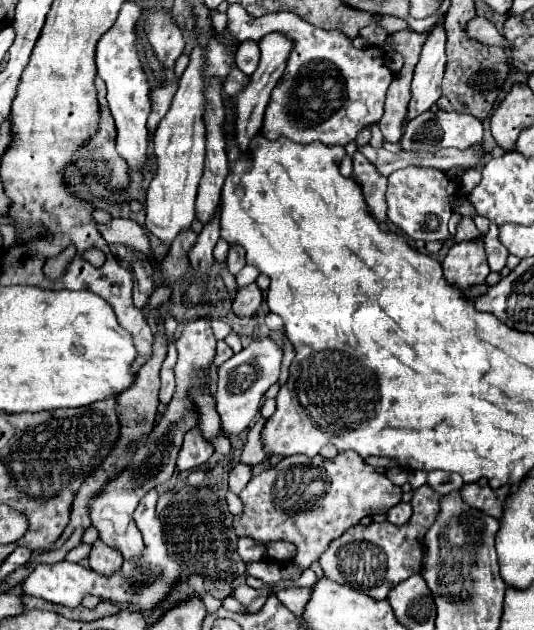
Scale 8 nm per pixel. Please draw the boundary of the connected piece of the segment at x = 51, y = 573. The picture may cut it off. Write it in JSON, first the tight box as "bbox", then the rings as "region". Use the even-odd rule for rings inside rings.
{"bbox":[23,490,181,610],"region":[[[151,490],[137,506],[135,510],[135,522],[137,528],[143,534],[145,540],[145,550],[141,554],[139,560],[129,562],[125,560],[121,570],[111,574],[111,576],[103,576],[91,568],[85,568],[81,564],[73,564],[73,562],[57,562],[57,564],[49,564],[49,566],[37,566],[37,570],[33,570],[33,574],[23,582],[23,590],[27,596],[39,596],[47,602],[53,604],[61,604],[65,608],[77,608],[81,606],[81,600],[91,594],[97,596],[101,600],[109,600],[109,602],[125,602],[137,610],[155,610],[173,590],[173,584],[181,582],[181,566],[169,556],[167,546],[163,542],[163,530],[161,530],[161,522],[155,516],[155,506],[157,506],[157,490]]]}

